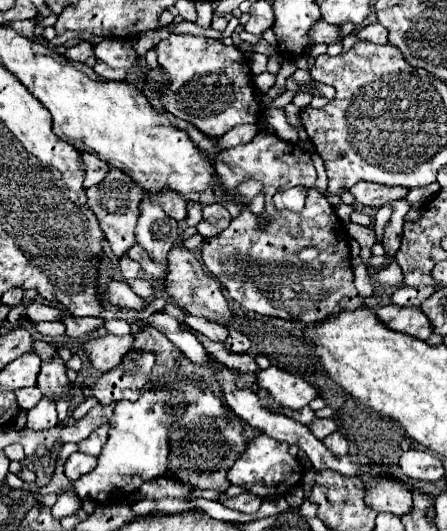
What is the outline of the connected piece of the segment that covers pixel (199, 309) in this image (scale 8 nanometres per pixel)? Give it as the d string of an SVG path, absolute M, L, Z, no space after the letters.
M174 246L168 252L168 278L166 278L166 292L174 298L176 306L180 306L182 310L186 310L188 314L196 314L196 316L204 316L212 322L224 324L228 326L230 322L230 308L228 302L222 294L222 286L206 274L204 266L200 260L194 258L194 254L186 248L186 246Z

